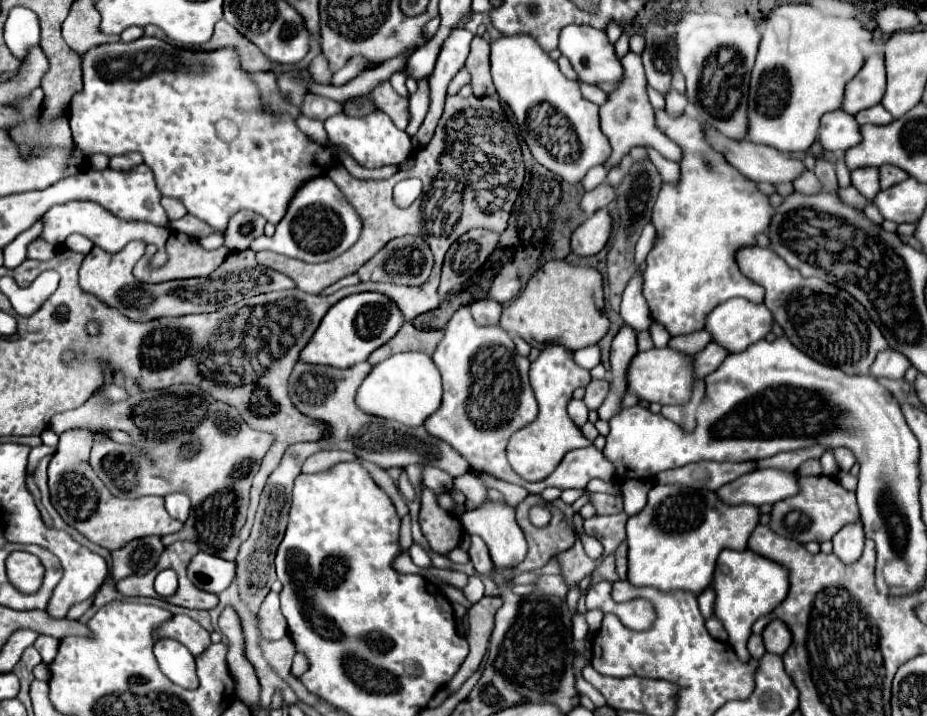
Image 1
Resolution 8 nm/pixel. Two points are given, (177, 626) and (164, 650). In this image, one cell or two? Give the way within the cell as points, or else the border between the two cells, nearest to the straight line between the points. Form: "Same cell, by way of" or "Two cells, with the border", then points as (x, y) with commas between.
Two cells, with the border (155, 642), (162, 639), (175, 639), (182, 643), (182, 645), (185, 645), (190, 650), (190, 653), (196, 657)

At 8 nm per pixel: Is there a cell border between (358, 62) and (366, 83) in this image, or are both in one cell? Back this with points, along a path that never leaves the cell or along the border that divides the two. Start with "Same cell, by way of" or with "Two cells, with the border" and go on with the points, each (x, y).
Two cells, with the border (331, 84), (334, 84), (335, 86), (345, 85), (346, 83), (348, 83), (348, 81), (355, 79), (364, 71), (367, 71), (371, 65)

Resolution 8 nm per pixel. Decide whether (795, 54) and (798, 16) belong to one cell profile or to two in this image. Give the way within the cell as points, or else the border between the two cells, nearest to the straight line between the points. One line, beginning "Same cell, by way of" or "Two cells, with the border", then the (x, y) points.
Same cell, by way of (794, 35)

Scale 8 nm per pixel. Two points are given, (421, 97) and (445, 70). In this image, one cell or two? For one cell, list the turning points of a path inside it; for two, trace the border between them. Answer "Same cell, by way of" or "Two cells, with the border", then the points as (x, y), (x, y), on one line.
Two cells, with the border (411, 138), (417, 134), (430, 107), (431, 91), (429, 84), (429, 76)

